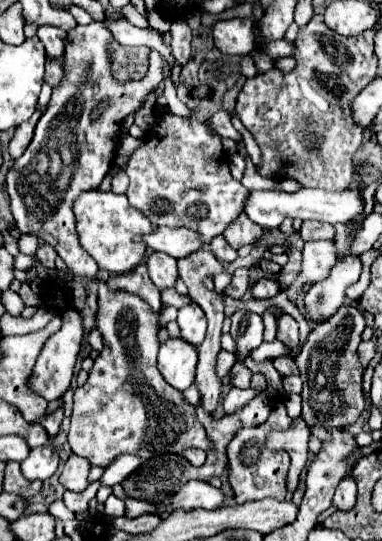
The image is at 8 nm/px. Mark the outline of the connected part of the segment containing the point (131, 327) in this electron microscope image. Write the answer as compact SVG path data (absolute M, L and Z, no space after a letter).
M97 280L99 284L99 310L97 310L97 328L103 334L103 350L95 358L95 364L89 372L89 378L83 386L75 390L73 396L73 414L69 424L69 446L75 454L87 458L93 466L109 466L119 454L135 454L143 460L149 460L157 454L181 454L185 448L201 448L209 452L213 442L209 440L205 428L197 420L195 406L189 404L183 394L169 386L161 372L157 370L157 350L159 350L159 316L161 312L149 310L149 304L135 294L125 294L125 290L109 290L107 280Z

